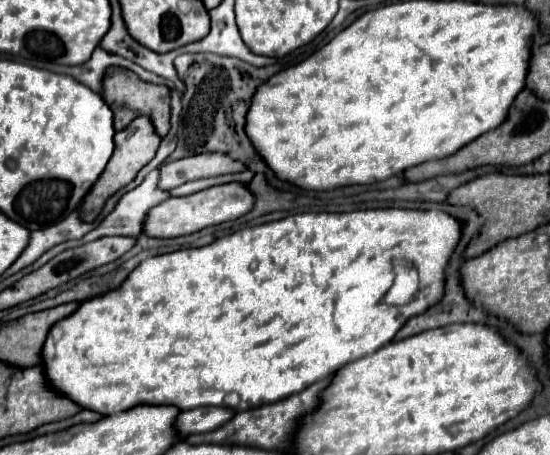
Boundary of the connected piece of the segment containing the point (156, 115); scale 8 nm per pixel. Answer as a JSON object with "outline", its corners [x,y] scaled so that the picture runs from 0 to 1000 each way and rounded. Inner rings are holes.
{"outline":[[[195,149],[187,180],[184,180],[184,215],[195,224],[195,233],[205,242],[209,255],[209,286],[220,286],[235,273],[235,264],[249,255],[271,255],[278,268],[278,281],[285,299],[300,299],[307,290],[307,193],[285,189],[253,176],[249,163],[227,149]]]}

